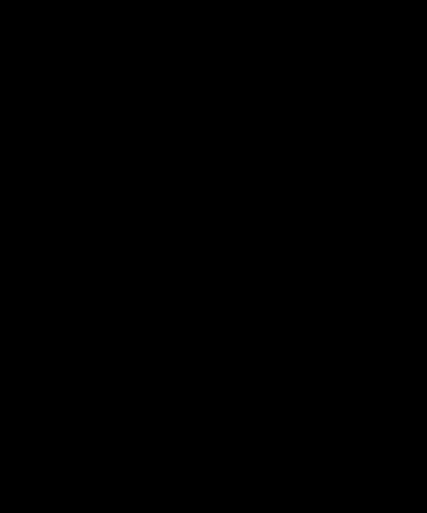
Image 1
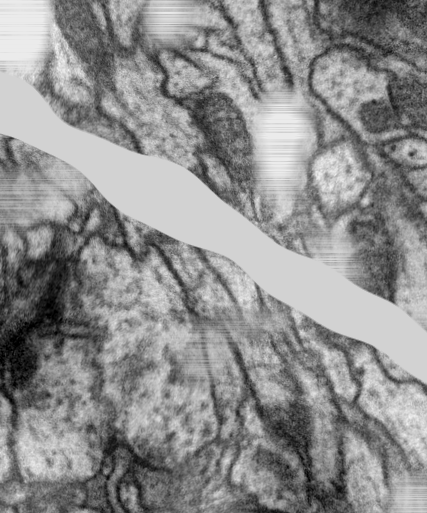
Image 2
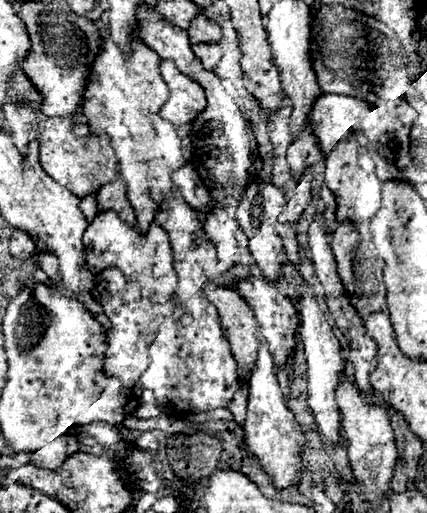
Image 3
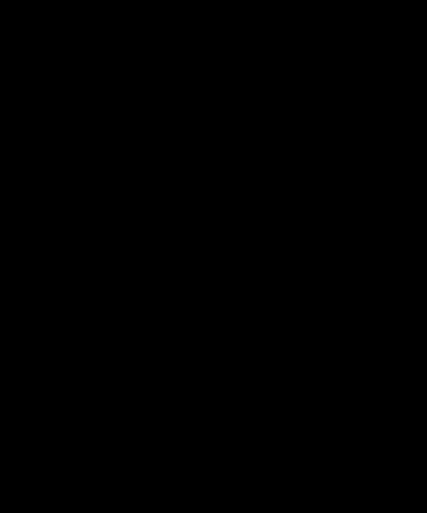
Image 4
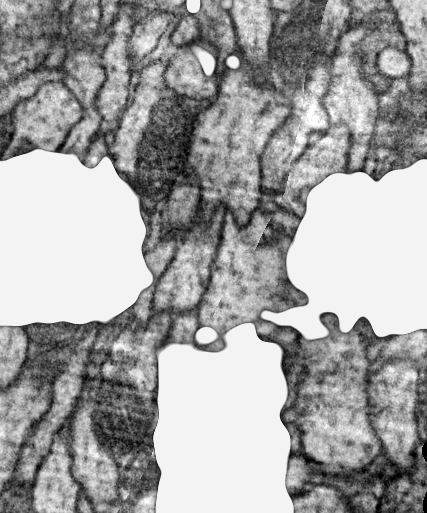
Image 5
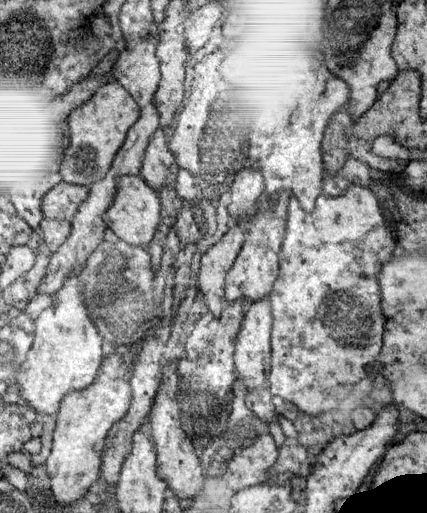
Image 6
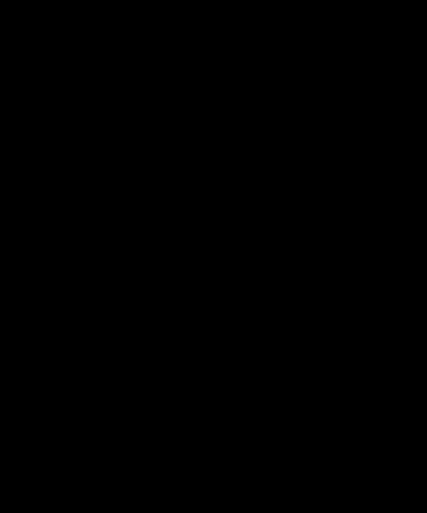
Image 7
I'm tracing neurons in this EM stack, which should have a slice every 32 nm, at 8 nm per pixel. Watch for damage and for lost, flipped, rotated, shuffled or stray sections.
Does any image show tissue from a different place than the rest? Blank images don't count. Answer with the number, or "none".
none

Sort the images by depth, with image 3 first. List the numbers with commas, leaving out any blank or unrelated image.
3, 2, 6, 5

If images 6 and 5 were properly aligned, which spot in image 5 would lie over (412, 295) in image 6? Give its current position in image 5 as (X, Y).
(328, 347)

